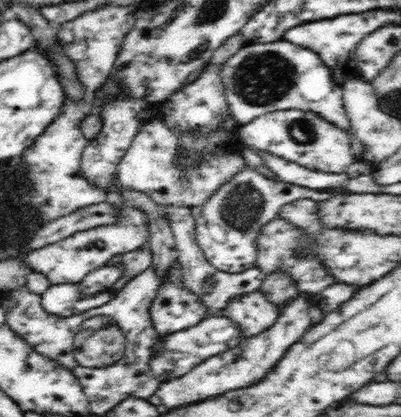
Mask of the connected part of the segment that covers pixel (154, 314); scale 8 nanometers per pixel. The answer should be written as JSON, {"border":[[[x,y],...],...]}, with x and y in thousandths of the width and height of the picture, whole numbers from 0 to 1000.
{"border":[[[439,626],[409,659],[409,669],[401,671],[394,703],[374,731],[374,767],[384,777],[384,789],[399,806],[416,806],[434,799],[479,784],[491,775],[499,775],[509,763],[519,760],[516,741],[511,731],[499,727],[496,712],[486,703],[469,698],[451,671],[451,635]]]}

